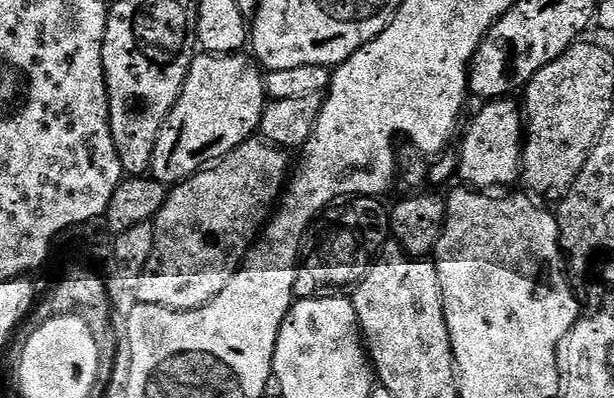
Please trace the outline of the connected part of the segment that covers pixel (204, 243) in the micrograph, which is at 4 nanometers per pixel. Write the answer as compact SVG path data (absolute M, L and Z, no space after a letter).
M260 137L247 139L242 145L238 145L229 155L225 155L215 165L205 166L203 169L185 179L183 183L177 183L167 192L165 203L154 218L154 249L150 253L150 261L146 261L146 269L140 274L140 279L134 285L136 291L135 298L142 303L150 305L162 305L169 307L175 311L189 311L190 309L198 309L202 305L206 305L214 297L218 297L218 293L222 293L222 289L226 289L226 285L230 281L230 277L234 277L234 273L240 270L248 250L252 244L256 242L263 226L268 222L275 206L280 201L280 196L284 193L284 188L290 178L290 163L288 167L287 150L273 147L271 143Z

